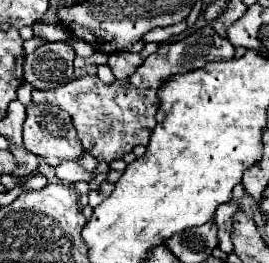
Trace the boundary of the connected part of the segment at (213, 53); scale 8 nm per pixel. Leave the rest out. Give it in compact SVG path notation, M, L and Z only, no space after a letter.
M211 25L195 31L193 35L165 43L157 53L149 55L145 63L131 75L127 81L113 81L111 85L103 83L97 75L81 75L67 85L61 85L51 91L33 91L33 103L51 103L67 111L77 129L77 137L83 143L85 153L91 153L95 159L111 163L123 159L125 153L131 153L137 145L147 145L155 127L155 113L159 109L157 91L171 77L187 71L201 69L209 61L229 61L233 57L233 45L229 39L219 37Z

